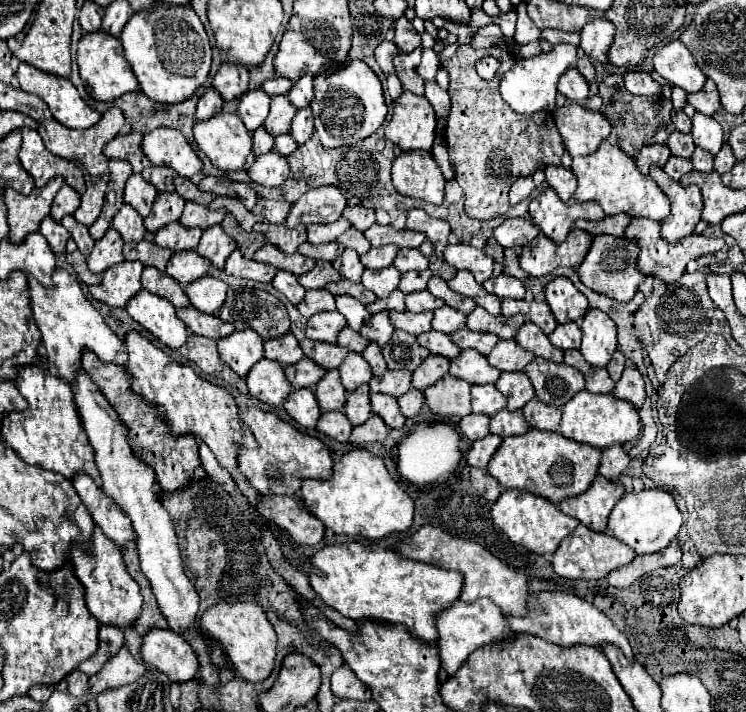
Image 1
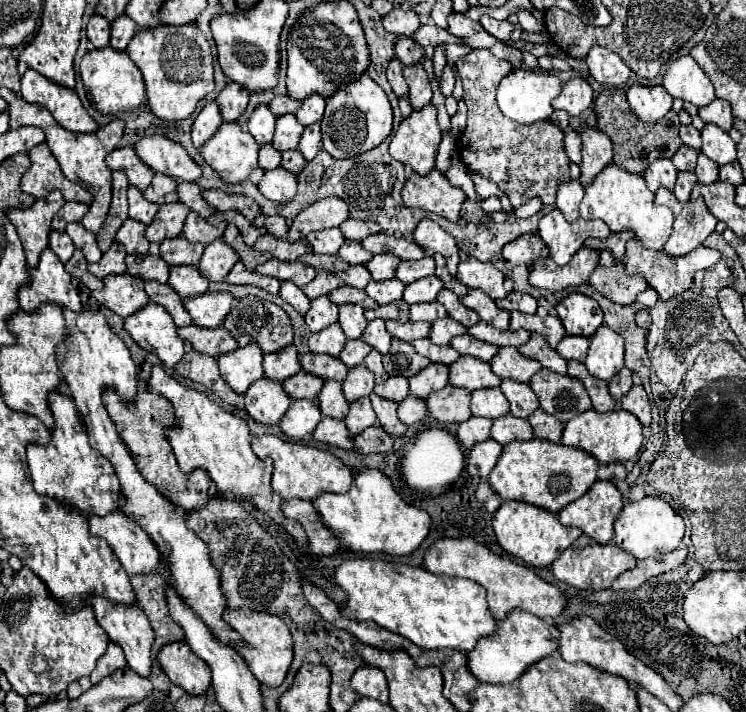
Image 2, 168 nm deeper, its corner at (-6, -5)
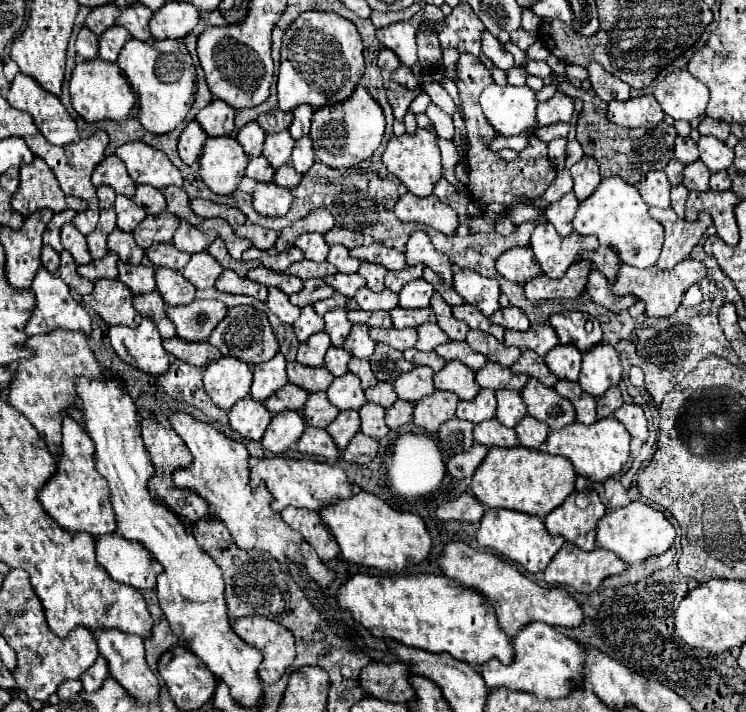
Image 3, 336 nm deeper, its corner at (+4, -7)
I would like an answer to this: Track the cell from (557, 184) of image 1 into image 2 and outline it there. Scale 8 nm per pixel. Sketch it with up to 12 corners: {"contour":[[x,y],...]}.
{"contour":[[581,181],[559,183],[557,209],[567,221],[579,219]]}

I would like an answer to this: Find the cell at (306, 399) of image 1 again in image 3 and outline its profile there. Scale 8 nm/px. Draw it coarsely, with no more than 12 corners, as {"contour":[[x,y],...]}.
{"contour":[[277,413],[261,445],[283,455],[305,429],[301,413]]}

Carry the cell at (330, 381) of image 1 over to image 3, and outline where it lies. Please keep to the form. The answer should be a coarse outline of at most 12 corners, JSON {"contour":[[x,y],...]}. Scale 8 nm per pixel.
{"contour":[[325,391],[311,393],[303,419],[325,429],[339,409],[329,403]]}

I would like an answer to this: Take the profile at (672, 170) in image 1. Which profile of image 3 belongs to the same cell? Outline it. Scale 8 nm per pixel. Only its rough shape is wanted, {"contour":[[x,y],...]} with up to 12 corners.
{"contour":[[685,185],[671,189],[671,209],[683,219],[689,191]]}

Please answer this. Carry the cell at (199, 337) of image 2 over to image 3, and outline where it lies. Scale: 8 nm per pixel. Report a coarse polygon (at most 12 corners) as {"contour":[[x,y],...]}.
{"contour":[[165,339],[163,347],[195,367],[207,367],[221,357],[205,341]]}

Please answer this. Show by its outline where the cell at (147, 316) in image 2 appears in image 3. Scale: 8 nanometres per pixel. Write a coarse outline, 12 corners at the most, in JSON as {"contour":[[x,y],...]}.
{"contour":[[157,325],[111,327],[109,341],[129,365],[163,375],[169,353]]}

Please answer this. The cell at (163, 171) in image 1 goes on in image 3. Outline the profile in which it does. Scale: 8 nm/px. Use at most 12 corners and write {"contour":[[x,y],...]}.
{"contour":[[139,185],[135,205],[151,215],[165,211],[163,191]]}

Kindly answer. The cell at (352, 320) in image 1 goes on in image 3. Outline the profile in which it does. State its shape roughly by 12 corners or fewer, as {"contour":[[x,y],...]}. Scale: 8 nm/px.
{"contour":[[347,309],[325,313],[325,333],[341,347],[351,331]]}

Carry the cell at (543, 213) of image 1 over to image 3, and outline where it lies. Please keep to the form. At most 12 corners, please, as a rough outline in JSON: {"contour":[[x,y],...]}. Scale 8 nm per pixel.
{"contour":[[537,225],[531,249],[543,273],[561,279],[579,251],[595,251],[597,237],[559,237]]}

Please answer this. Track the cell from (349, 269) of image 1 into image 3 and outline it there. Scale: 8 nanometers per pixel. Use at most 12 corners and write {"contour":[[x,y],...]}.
{"contour":[[335,273],[325,279],[335,291],[353,297],[365,287],[361,275]]}

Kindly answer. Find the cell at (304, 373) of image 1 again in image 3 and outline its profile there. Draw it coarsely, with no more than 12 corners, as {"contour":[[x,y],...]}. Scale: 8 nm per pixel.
{"contour":[[287,383],[265,405],[273,415],[301,413],[309,393]]}

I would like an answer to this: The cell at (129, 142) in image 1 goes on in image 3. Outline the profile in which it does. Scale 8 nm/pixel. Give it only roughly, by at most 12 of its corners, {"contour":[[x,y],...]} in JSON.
{"contour":[[117,155],[97,165],[91,181],[133,197],[135,183]]}

